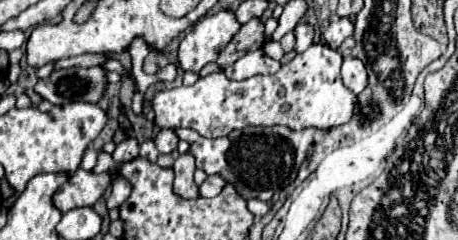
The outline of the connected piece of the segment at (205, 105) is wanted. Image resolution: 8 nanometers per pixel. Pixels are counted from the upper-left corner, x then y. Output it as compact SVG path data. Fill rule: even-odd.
M311 44L271 76L229 80L223 72L199 78L193 86L163 90L153 98L159 128L191 128L205 138L219 138L245 126L287 126L291 130L331 130L353 118L357 96L341 80L341 54L327 44Z

